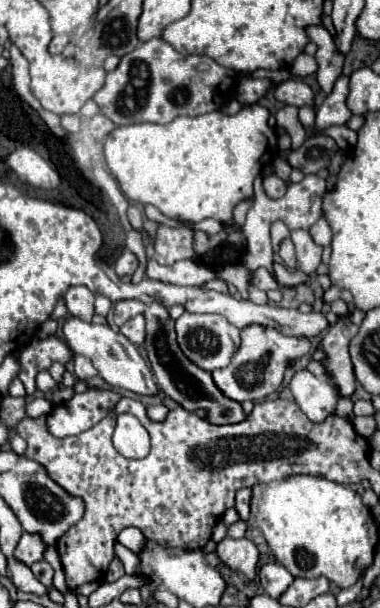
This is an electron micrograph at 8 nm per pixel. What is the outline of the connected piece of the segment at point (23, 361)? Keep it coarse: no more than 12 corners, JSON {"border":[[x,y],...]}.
{"border":[[56,337],[32,339],[20,357],[18,379],[34,395],[34,377],[70,349]]}

